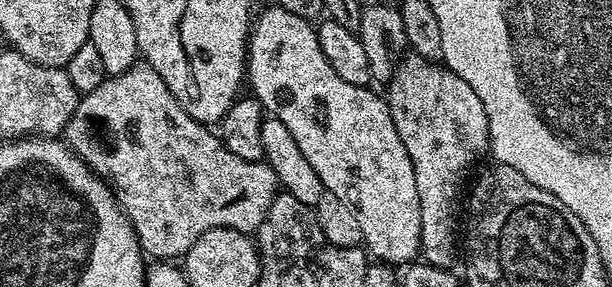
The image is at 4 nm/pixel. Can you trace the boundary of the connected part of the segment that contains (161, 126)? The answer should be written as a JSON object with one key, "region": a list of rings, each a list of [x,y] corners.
{"region":[[[145,62],[134,64],[119,76],[107,76],[96,90],[85,93],[68,122],[64,140],[90,165],[95,176],[110,185],[114,199],[136,230],[138,245],[147,257],[154,256],[150,258],[158,262],[174,262],[177,256],[178,259],[185,257],[196,238],[208,230],[231,228],[247,234],[257,233],[280,191],[278,178],[267,163],[236,158],[224,146],[217,131],[196,122],[192,114],[179,106],[172,90],[164,86],[164,78]]]}

